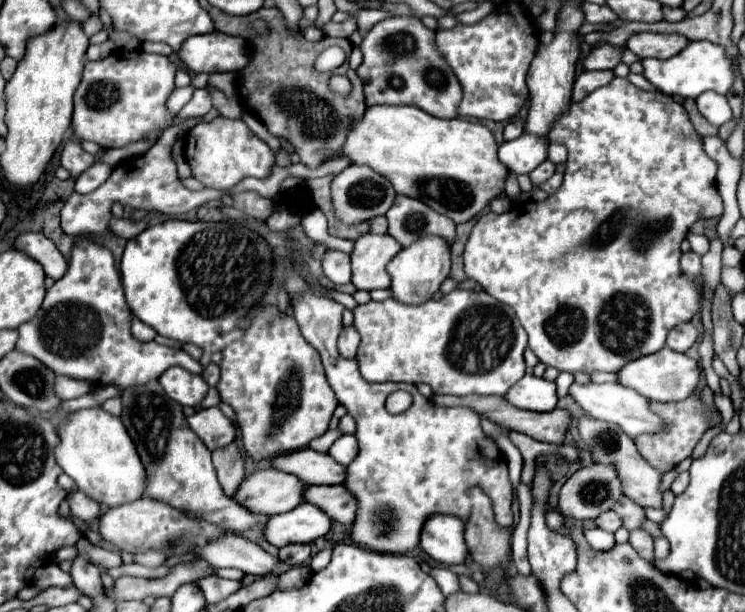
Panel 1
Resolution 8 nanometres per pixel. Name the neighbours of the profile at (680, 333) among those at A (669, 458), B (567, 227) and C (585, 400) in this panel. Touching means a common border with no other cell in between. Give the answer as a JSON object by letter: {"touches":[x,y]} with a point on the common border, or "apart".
{"A":"apart","B":{"touches":[675,326]},"C":"apart"}

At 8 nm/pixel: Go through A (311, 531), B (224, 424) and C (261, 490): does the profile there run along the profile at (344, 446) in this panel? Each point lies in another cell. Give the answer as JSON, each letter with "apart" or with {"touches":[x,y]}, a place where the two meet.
{"A":"apart","B":"apart","C":"apart"}

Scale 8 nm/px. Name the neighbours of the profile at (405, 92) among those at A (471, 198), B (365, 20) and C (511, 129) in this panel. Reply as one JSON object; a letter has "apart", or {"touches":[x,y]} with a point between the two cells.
{"A":{"touches":[413,106]},"B":{"touches":[373,25]},"C":"apart"}

